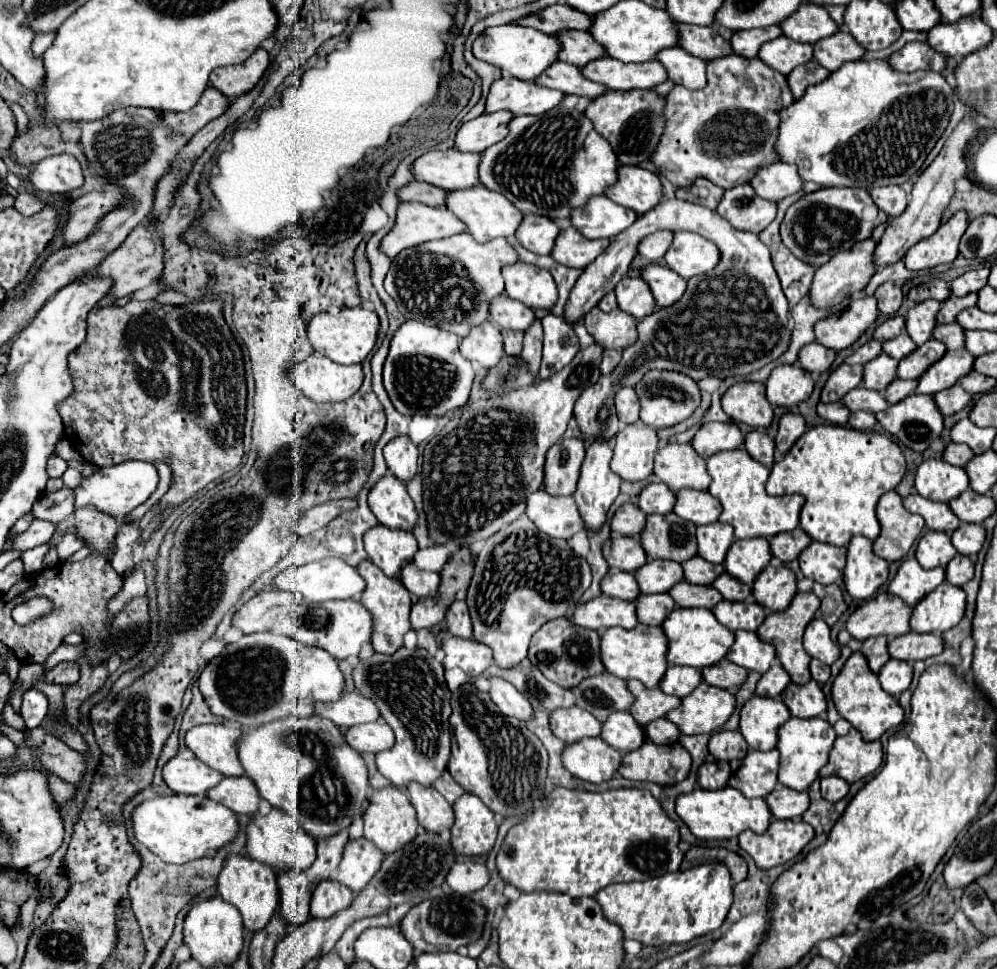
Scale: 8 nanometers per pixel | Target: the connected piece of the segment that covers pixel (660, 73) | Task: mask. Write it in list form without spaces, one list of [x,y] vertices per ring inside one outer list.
[[[610,56],[580,66],[580,74],[612,90],[634,90],[634,88],[648,90],[666,80],[666,70],[664,66],[660,66],[658,60],[626,64]]]

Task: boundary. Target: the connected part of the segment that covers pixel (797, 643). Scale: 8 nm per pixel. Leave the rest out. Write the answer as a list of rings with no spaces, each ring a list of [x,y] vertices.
[[[798,592],[786,610],[782,610],[782,612],[770,612],[766,616],[764,624],[756,630],[756,634],[764,642],[768,642],[768,644],[772,644],[776,648],[776,658],[780,660],[782,668],[790,674],[790,678],[792,678],[794,684],[806,684],[812,678],[810,670],[808,670],[808,662],[812,658],[802,648],[802,634],[804,634],[804,628],[808,626],[808,622],[814,618],[814,612],[818,610],[818,606],[820,606],[820,600],[818,600],[818,596],[814,592],[806,592],[806,594]]]

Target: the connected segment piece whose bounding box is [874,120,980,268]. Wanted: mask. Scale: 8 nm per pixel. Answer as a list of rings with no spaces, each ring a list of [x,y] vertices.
[[[962,120],[954,132],[948,136],[944,148],[940,150],[940,154],[934,158],[934,162],[918,176],[914,190],[912,190],[912,200],[908,202],[908,208],[898,216],[890,220],[890,226],[886,228],[884,236],[878,242],[874,260],[878,264],[878,268],[884,268],[900,258],[904,258],[904,254],[908,252],[910,246],[914,246],[918,240],[930,236],[936,232],[936,228],[940,226],[940,218],[944,208],[948,206],[952,194],[954,194],[954,180],[956,178],[964,178],[966,176],[966,162],[964,162],[964,152],[966,146],[972,138],[976,138],[980,126],[976,126],[972,120]]]

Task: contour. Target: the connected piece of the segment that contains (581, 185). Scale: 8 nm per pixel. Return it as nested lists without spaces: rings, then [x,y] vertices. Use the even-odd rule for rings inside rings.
[[[568,110],[568,114],[560,116],[560,114],[542,114],[542,116],[528,116],[528,114],[522,114],[522,116],[514,116],[510,122],[508,122],[508,134],[506,138],[502,138],[500,142],[492,144],[490,148],[486,148],[482,154],[480,154],[480,162],[478,162],[478,180],[482,186],[486,186],[488,190],[494,190],[494,192],[500,192],[504,194],[518,210],[522,210],[522,214],[530,212],[530,214],[540,214],[540,216],[546,216],[546,218],[562,218],[562,220],[568,220],[568,214],[572,208],[576,206],[584,206],[584,202],[592,196],[592,194],[604,194],[604,188],[608,188],[614,180],[616,180],[616,166],[618,166],[618,160],[616,160],[616,154],[612,152],[612,148],[608,146],[608,142],[596,134],[592,122],[578,110]]]

